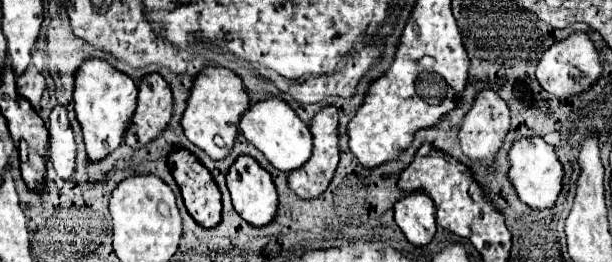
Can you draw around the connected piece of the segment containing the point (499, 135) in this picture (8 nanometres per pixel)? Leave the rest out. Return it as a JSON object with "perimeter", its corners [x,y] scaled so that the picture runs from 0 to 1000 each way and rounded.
{"perimeter":[[[786,340],[766,416],[766,431],[757,447],[753,492],[750,492],[750,538],[753,538],[753,569],[760,592],[766,592],[773,615],[783,607],[796,630],[806,622],[809,584],[815,576],[822,523],[832,500],[832,408],[828,393],[819,378],[819,363],[806,340]]]}

